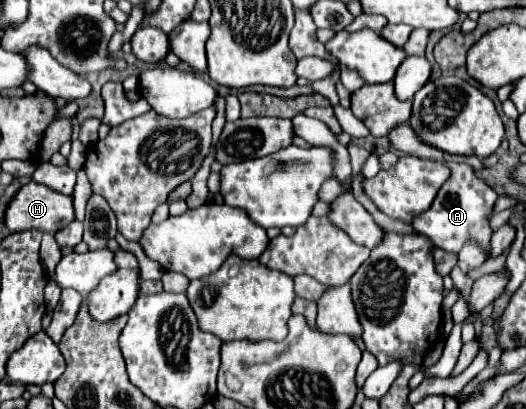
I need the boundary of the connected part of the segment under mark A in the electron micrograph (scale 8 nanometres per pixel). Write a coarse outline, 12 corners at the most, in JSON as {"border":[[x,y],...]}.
{"border":[[449,164],[431,208],[411,226],[457,254],[473,240],[489,258],[497,192]]}

